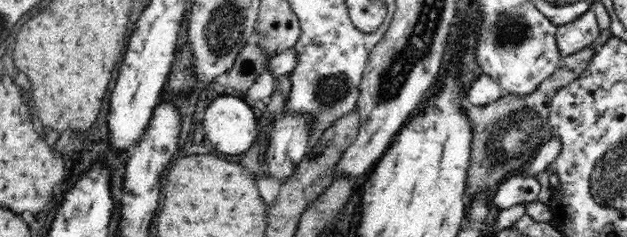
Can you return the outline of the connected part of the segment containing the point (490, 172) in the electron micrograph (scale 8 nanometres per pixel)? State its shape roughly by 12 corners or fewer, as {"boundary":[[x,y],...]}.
{"boundary":[[592,45],[528,95],[461,101],[473,132],[467,203],[521,172],[553,135],[552,98]]}

